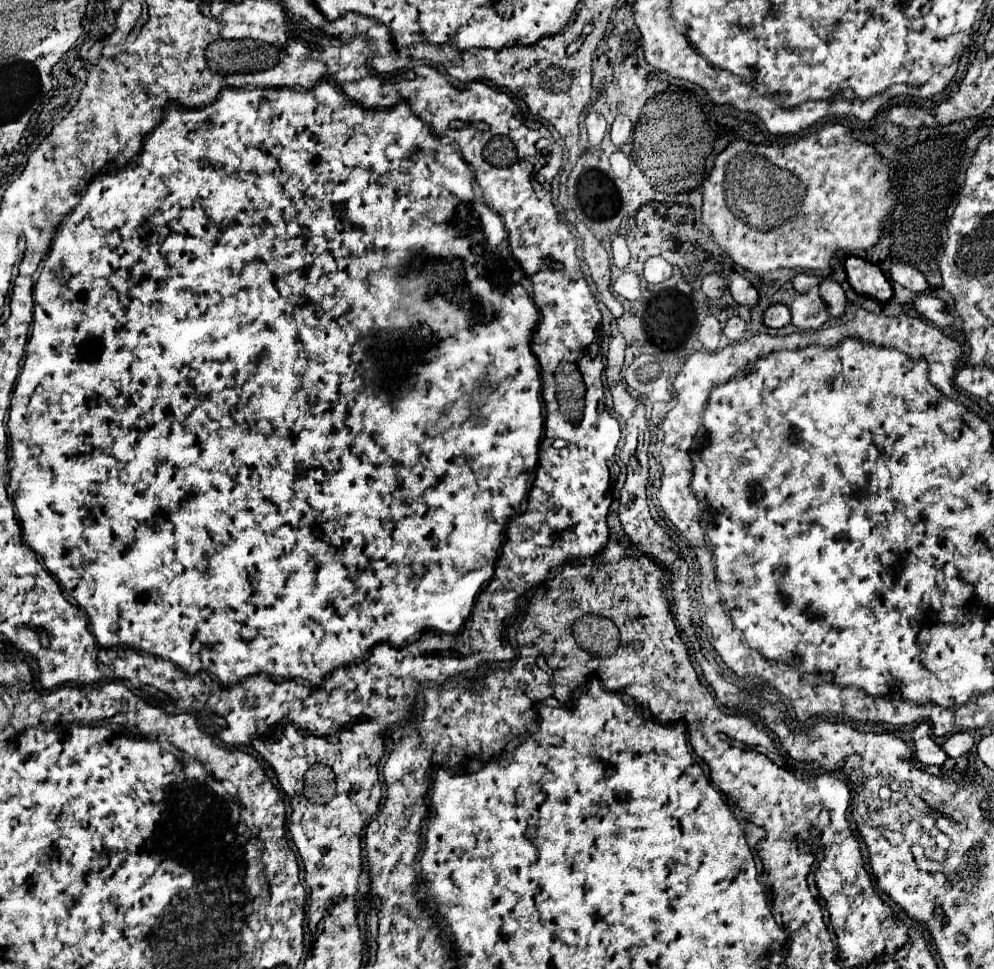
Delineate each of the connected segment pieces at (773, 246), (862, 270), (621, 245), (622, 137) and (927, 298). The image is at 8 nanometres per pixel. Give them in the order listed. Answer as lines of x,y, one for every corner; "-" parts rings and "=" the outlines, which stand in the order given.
829,125
822,127
819,131
801,137
795,143
783,145
783,147
763,147
763,145
753,145
743,139
737,139
727,145
727,149
715,159
715,167
707,181
703,183
703,223
711,229
713,239
721,249
725,249
731,259
741,265
743,269
749,269
753,273
765,275
769,271
775,271
779,267
801,267
801,269
827,269
829,259
835,255
835,251
847,251
847,249
867,249
877,243
881,237
881,227
885,221
885,215
889,207
893,205
893,199
889,195
891,183
889,183
889,171
887,171
887,161
883,161
871,145
863,145
859,141
853,141
849,131
843,125
=
847,257
843,261
843,265
845,265
849,285
859,295
871,297
879,303
885,303
891,299
891,295
893,295
891,283
887,281
887,277
883,275
883,271
877,265
871,265
861,257
=
615,237
615,239
613,239
611,255
613,255
613,263
615,263
619,269
625,269
625,267
627,267
627,263
629,263
629,249
627,249
627,243
625,243
623,237
=
619,115
619,117
615,117
615,121
613,121
613,125
611,125
609,137
611,137
613,145
615,145
617,149
621,149
621,147
625,145
625,141
629,139
631,131
633,131
633,123
629,121
629,117
=
921,293
913,301
913,307
915,307
915,311
919,315
923,315
927,321
931,321
931,323
935,323
939,327
947,327
953,321
953,317
945,309
945,303
941,299
937,299
937,297
931,297
931,295

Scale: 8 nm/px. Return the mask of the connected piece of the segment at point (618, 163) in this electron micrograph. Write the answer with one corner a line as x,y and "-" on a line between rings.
615,151
611,155
611,169
619,179
627,179
629,171
631,171
631,161
623,151

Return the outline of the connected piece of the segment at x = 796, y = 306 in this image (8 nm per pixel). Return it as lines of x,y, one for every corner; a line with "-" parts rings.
809,289
807,293
797,295
795,301
789,305
789,311
791,311
791,323
801,331
819,329
829,317
817,289

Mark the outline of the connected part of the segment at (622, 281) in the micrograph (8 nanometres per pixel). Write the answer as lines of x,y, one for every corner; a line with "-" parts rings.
623,273
615,283
613,283
613,293
617,297
623,297
627,301
637,301
641,295
641,287
639,287
639,277
635,273

